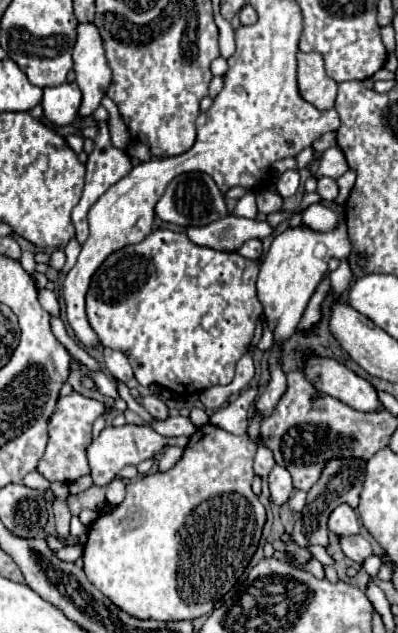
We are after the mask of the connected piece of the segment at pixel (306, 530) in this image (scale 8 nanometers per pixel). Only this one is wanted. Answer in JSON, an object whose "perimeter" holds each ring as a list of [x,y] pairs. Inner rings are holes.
{"perimeter":[[[333,459],[333,461],[329,461],[321,473],[321,479],[307,493],[307,505],[303,509],[303,517],[297,519],[295,531],[293,531],[295,543],[283,545],[281,541],[275,541],[273,547],[283,549],[283,551],[293,551],[297,555],[295,565],[303,567],[303,563],[311,557],[311,553],[305,551],[307,545],[323,545],[323,547],[327,545],[327,517],[329,517],[329,513],[341,503],[349,503],[351,507],[359,505],[363,479],[365,479],[365,461],[361,461],[361,459]]]}

